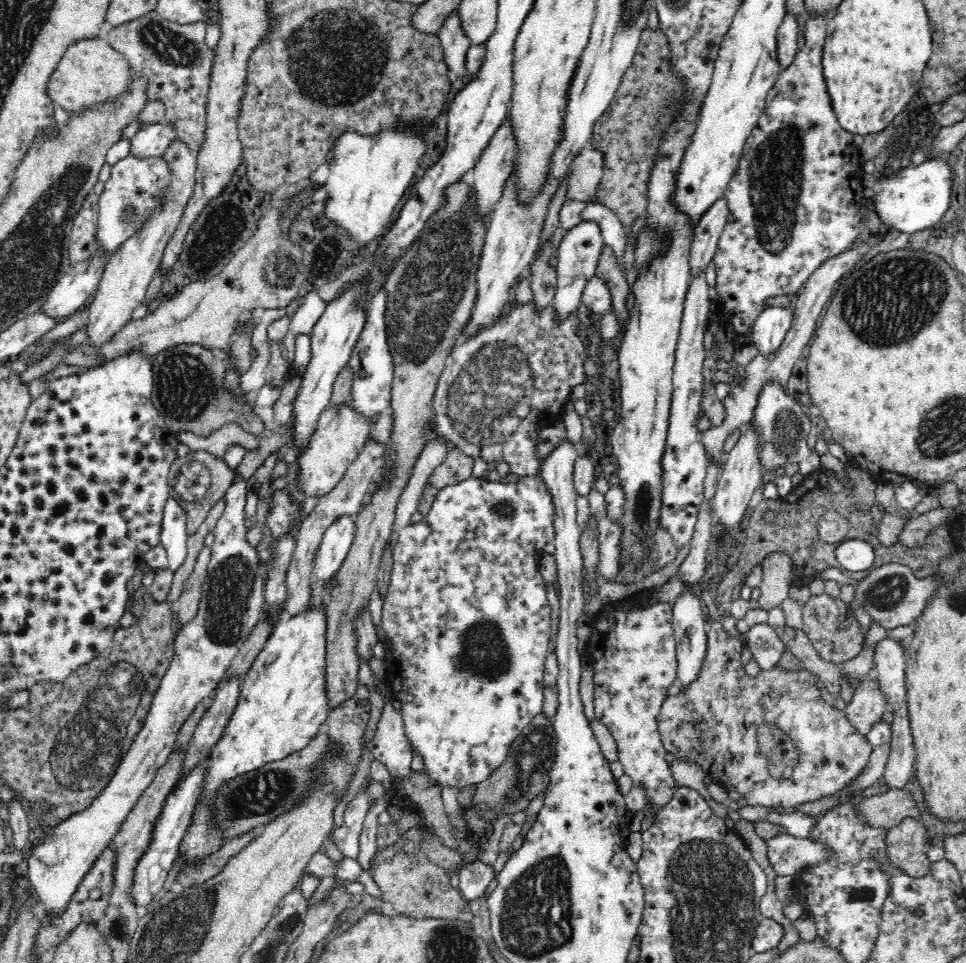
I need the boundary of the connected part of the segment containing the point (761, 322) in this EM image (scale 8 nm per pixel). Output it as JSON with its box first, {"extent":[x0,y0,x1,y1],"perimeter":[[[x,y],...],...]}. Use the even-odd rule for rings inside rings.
{"extent":[751,304,794,354],"perimeter":[[[790,304],[780,306],[766,306],[765,310],[758,314],[751,331],[751,341],[757,350],[767,354],[776,350],[786,334],[792,328],[794,320]]]}

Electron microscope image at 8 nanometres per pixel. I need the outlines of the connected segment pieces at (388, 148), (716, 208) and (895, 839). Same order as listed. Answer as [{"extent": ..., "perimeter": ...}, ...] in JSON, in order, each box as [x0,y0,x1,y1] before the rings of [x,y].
[{"extent":[322,129,426,248],"perimeter":[[[386,129],[372,137],[358,136],[354,130],[342,132],[328,150],[329,177],[322,185],[328,194],[324,216],[346,230],[360,248],[368,246],[384,234],[426,148],[424,137],[408,129]]]},{"extent":[689,194,728,274],"perimeter":[[[723,194],[698,218],[694,226],[689,256],[691,274],[705,270],[715,257],[715,253],[718,252],[718,240],[726,226],[728,215],[728,203]]]},{"extent":[885,817,932,878],"perimeter":[[[906,817],[896,826],[886,829],[885,853],[892,865],[912,878],[922,878],[932,869],[926,857],[929,847],[926,827],[917,819]]]}]

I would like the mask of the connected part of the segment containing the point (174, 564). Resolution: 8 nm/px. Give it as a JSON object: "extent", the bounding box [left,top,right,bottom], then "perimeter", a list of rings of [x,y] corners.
{"extent":[158,496,187,571],"perimeter":[[[168,496],[162,508],[162,524],[158,534],[158,544],[166,550],[169,569],[176,571],[184,564],[187,554],[187,521],[178,501]]]}

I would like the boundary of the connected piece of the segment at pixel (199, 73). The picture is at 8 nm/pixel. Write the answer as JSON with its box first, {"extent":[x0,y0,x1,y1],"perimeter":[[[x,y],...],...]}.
{"extent":[105,10,214,152],"perimeter":[[[152,10],[136,20],[114,28],[105,28],[107,41],[125,56],[136,72],[148,77],[149,101],[162,101],[166,107],[165,121],[175,128],[177,138],[198,152],[204,142],[207,119],[207,100],[211,83],[211,68],[214,64],[214,50],[206,46],[204,38],[206,24],[198,21],[178,24],[166,20],[158,11]]]}

